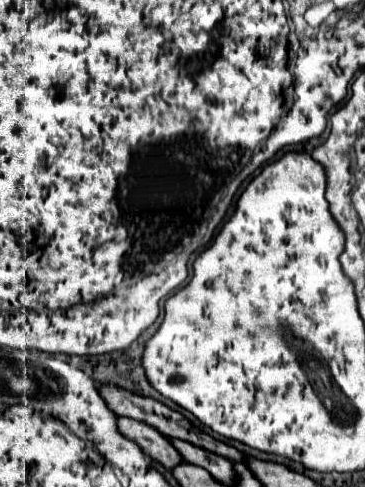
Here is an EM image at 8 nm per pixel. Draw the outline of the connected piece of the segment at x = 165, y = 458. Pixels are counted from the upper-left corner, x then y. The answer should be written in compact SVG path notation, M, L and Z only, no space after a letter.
M119 417L119 429L125 437L135 441L145 455L159 461L163 467L173 469L177 467L177 463L183 463L181 453L171 445L171 441L165 435L161 435L157 429L149 427L147 423L129 417Z

